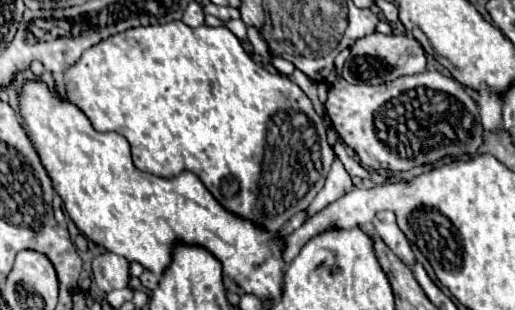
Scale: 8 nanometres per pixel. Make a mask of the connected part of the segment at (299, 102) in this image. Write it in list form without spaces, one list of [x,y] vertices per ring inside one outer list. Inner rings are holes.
[[[171,21],[171,23],[165,23],[165,25],[133,27],[133,29],[127,29],[123,33],[111,35],[111,37],[99,41],[97,45],[89,47],[81,55],[81,59],[77,63],[73,63],[63,73],[63,79],[55,83],[55,91],[57,91],[57,95],[61,99],[77,105],[87,115],[87,119],[91,121],[91,125],[97,131],[117,131],[119,135],[123,135],[129,141],[129,145],[131,145],[133,163],[135,163],[135,167],[139,171],[153,173],[153,175],[159,175],[159,177],[175,177],[175,175],[179,175],[179,171],[185,171],[185,169],[193,171],[225,209],[229,209],[229,211],[233,211],[237,215],[243,215],[245,219],[251,219],[253,223],[263,225],[269,231],[281,229],[297,211],[303,211],[303,209],[309,207],[309,203],[315,199],[315,195],[323,189],[327,173],[329,173],[329,167],[331,167],[331,163],[335,159],[331,147],[327,145],[325,129],[321,125],[321,119],[313,111],[313,105],[311,105],[309,97],[289,77],[271,75],[261,65],[257,65],[243,51],[239,39],[225,25],[219,25],[219,27],[201,25],[201,27],[193,29],[193,27],[185,25],[183,21]]]

